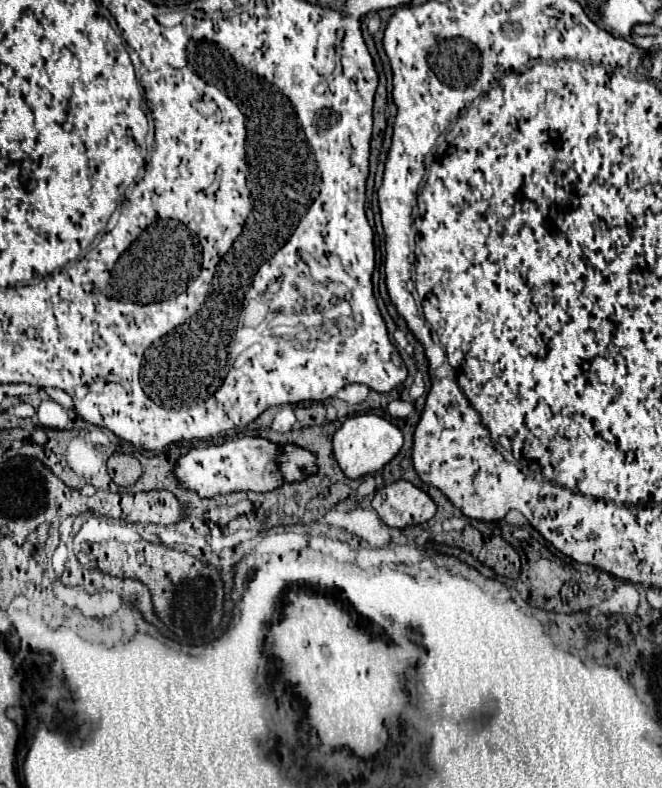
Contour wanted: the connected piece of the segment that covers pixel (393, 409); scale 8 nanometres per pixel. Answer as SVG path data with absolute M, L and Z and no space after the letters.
M397 399L397 401L391 401L391 403L389 403L389 413L391 413L391 417L395 417L395 419L405 419L405 417L409 417L413 411L415 411L415 407L413 407L411 403L407 403L407 401Z

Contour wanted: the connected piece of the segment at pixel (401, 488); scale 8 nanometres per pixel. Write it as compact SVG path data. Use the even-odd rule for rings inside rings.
M403 479L377 489L371 505L385 525L397 529L421 525L435 515L435 503L431 497Z

